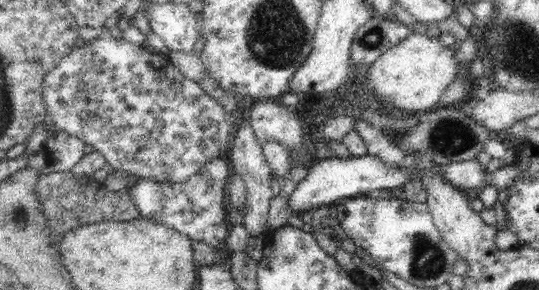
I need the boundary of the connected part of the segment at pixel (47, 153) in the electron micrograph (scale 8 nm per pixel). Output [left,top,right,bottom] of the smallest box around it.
[23,120,86,173]

